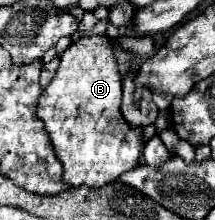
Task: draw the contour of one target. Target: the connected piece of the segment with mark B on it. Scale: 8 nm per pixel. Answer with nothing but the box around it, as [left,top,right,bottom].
[36,35,142,187]

